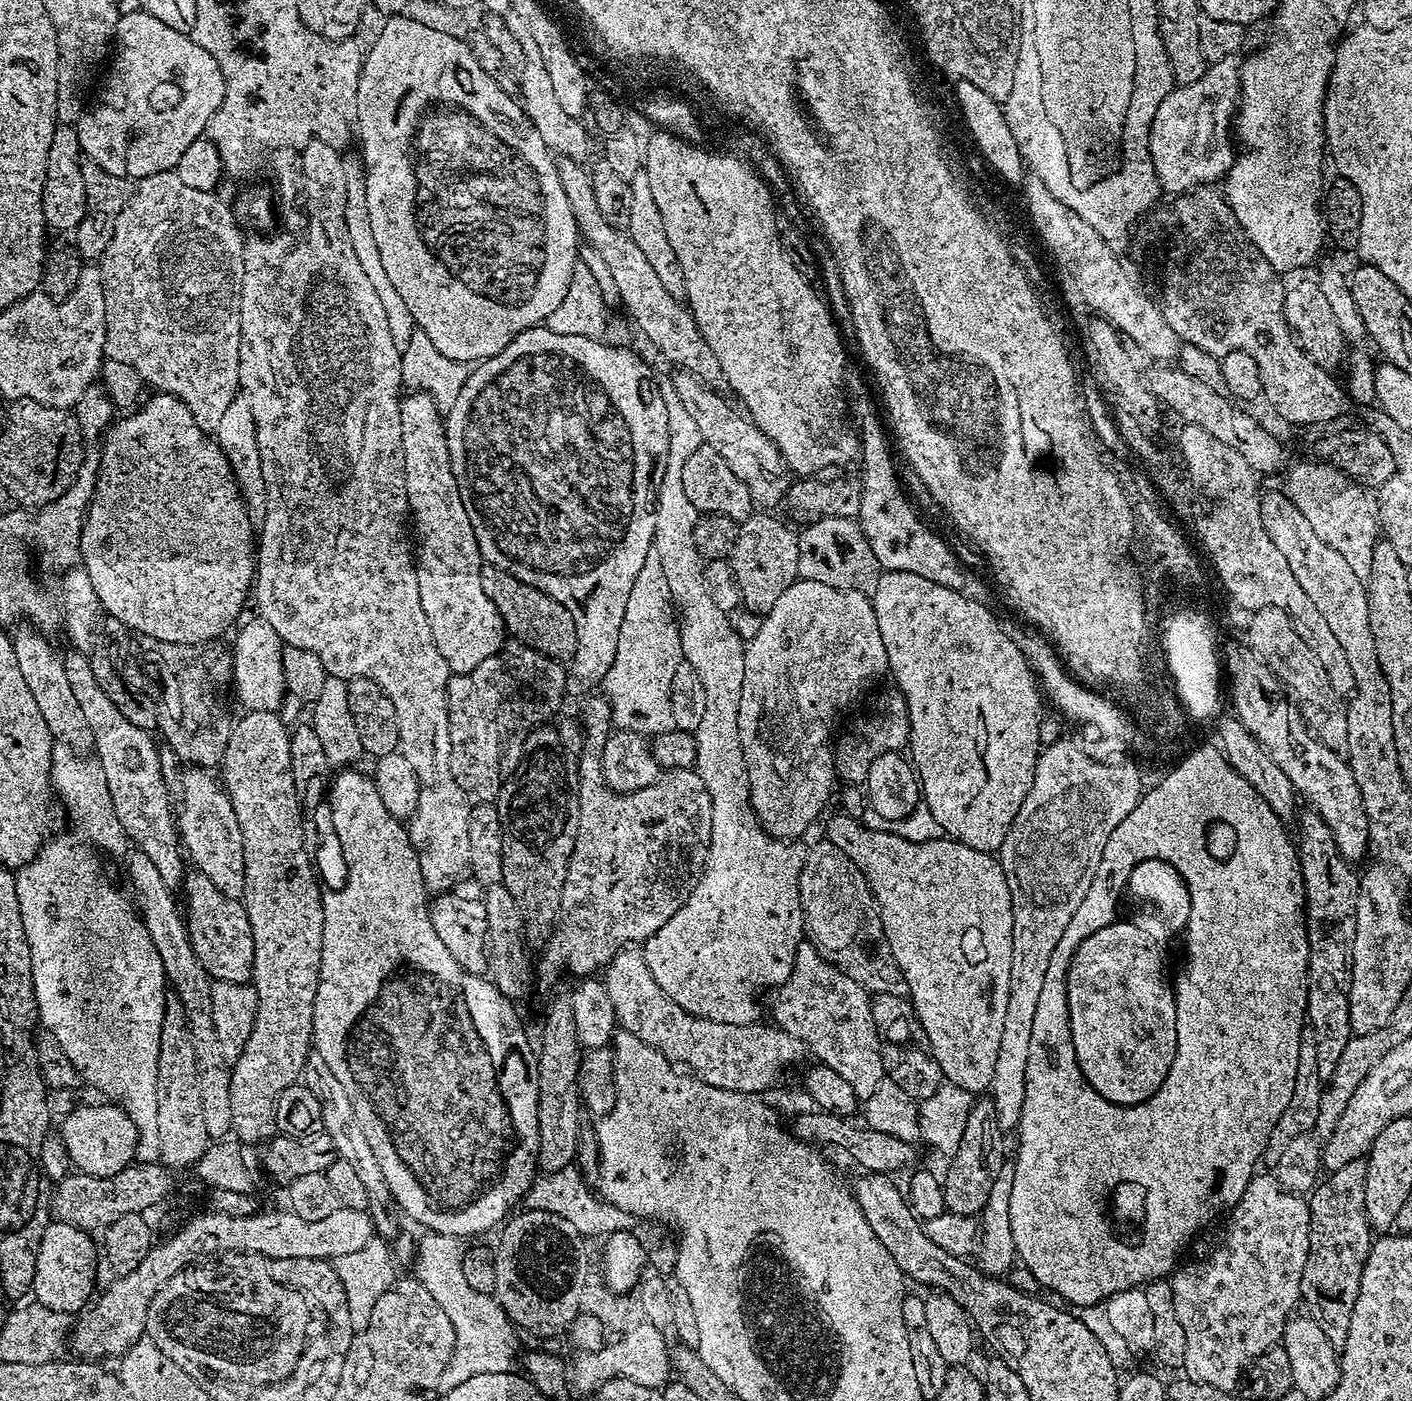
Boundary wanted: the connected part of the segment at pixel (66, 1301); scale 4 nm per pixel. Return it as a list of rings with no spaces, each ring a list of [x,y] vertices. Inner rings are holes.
[[[59,1222],[49,1223],[38,1246],[38,1266],[34,1266],[31,1295],[35,1303],[69,1314],[89,1307],[94,1296],[92,1287],[96,1284],[96,1256],[98,1260],[98,1244],[92,1240],[95,1239],[80,1228]]]

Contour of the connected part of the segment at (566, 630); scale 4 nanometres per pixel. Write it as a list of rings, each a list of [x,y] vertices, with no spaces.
[[[485,567],[480,573],[480,586],[484,591],[484,597],[496,607],[496,613],[504,624],[505,633],[516,640],[521,640],[528,648],[548,656],[544,658],[556,658],[552,656],[571,657],[572,651],[576,648],[576,631],[572,616],[558,602],[554,602],[544,592],[537,592],[528,584],[520,584],[512,576],[505,576],[504,573],[496,571],[495,568]]]

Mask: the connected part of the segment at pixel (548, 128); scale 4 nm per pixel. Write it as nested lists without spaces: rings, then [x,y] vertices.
[[[521,35],[520,45],[522,46],[522,82],[518,89],[518,100],[522,105],[523,115],[524,112],[528,115],[533,130],[540,135],[541,142],[550,151],[564,156],[560,158],[568,162],[584,162],[588,156],[589,129],[587,127],[584,129],[577,117],[566,114],[556,101],[550,78],[546,75],[546,66],[542,66],[542,54],[538,54],[538,46],[535,45],[534,38]]]

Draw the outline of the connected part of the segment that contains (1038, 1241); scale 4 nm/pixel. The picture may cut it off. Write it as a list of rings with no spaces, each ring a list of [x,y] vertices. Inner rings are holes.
[[[1215,746],[1207,747],[1190,754],[1188,752],[1179,761],[1181,764],[1170,769],[1149,792],[1147,789],[1141,795],[1138,806],[1134,806],[1134,810],[1130,810],[1130,814],[1126,814],[1126,818],[1118,822],[1114,834],[1110,834],[1106,842],[1106,850],[1102,850],[1102,862],[1098,862],[1094,882],[1090,882],[1090,890],[1086,890],[1082,906],[1074,910],[1074,918],[1070,918],[1062,938],[1058,938],[1059,948],[1072,948],[1083,936],[1088,936],[1088,932],[1102,930],[1103,927],[1110,926],[1110,922],[1117,920],[1120,880],[1124,880],[1124,872],[1128,872],[1128,864],[1132,864],[1132,860],[1140,860],[1140,856],[1156,856],[1161,865],[1168,867],[1169,864],[1170,867],[1176,868],[1177,874],[1184,879],[1184,884],[1188,887],[1186,895],[1192,912],[1193,951],[1192,968],[1188,968],[1188,976],[1184,976],[1180,1012],[1176,1016],[1178,1046],[1174,1062],[1170,1066],[1170,1074],[1166,1074],[1166,1082],[1162,1082],[1160,1089],[1146,1102],[1127,1106],[1111,1104],[1084,1083],[1077,1069],[1076,1057],[1072,1055],[1072,1039],[1068,1033],[1068,1008],[1050,1004],[1040,1014],[1034,1014],[1030,1022],[1030,1054],[1026,1054],[1026,1086],[1018,1125],[1020,1145],[1017,1146],[1014,1157],[1016,1184],[1010,1190],[1010,1230],[1016,1240],[1016,1260],[1028,1267],[1029,1274],[1042,1287],[1049,1288],[1066,1303],[1077,1304],[1080,1308],[1088,1308],[1091,1304],[1103,1305],[1105,1300],[1111,1299],[1119,1292],[1130,1291],[1131,1288],[1143,1289],[1153,1280],[1165,1279],[1177,1267],[1181,1259],[1180,1251],[1192,1239],[1197,1239],[1196,1231],[1203,1224],[1210,1223],[1215,1216],[1220,1218],[1231,1212],[1238,1198],[1242,1198],[1242,1190],[1246,1190],[1254,1175],[1252,1167],[1261,1163],[1270,1134],[1274,1126],[1278,1126],[1282,1110],[1290,1106],[1290,1094],[1294,1094],[1298,1046],[1306,1028],[1308,1011],[1308,937],[1304,934],[1304,879],[1300,873],[1298,848],[1289,829],[1288,832],[1284,829],[1287,828],[1285,823],[1277,818],[1270,806],[1266,806],[1266,802],[1258,798],[1256,791],[1224,761],[1223,754]],[[1209,818],[1232,820],[1232,824],[1236,824],[1236,832],[1240,835],[1240,852],[1236,852],[1236,860],[1224,864],[1224,868],[1212,868],[1212,860],[1208,860],[1208,856],[1204,856],[1202,851],[1202,829],[1204,820]]]

